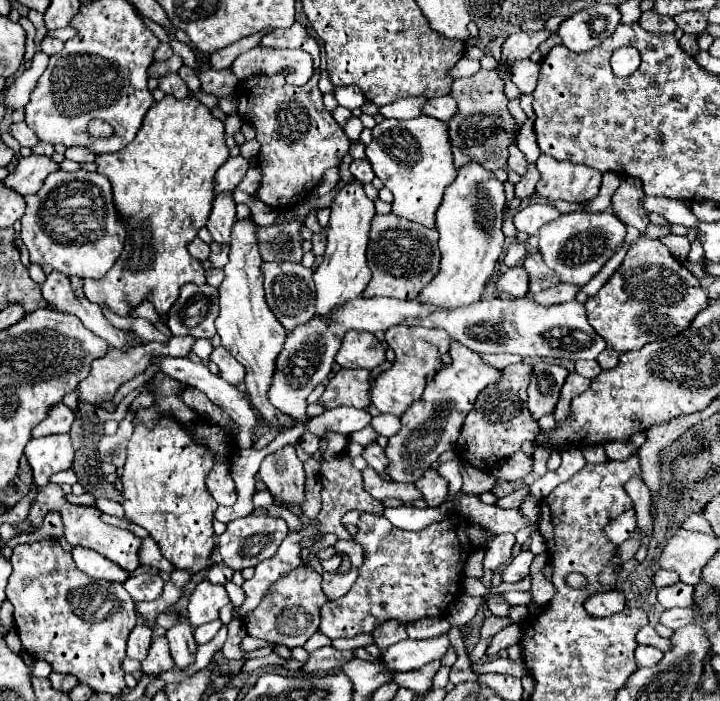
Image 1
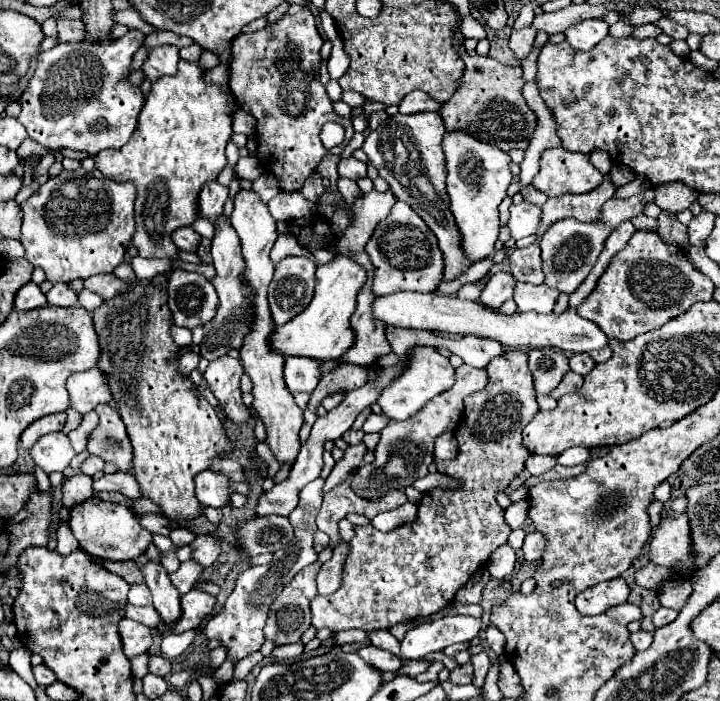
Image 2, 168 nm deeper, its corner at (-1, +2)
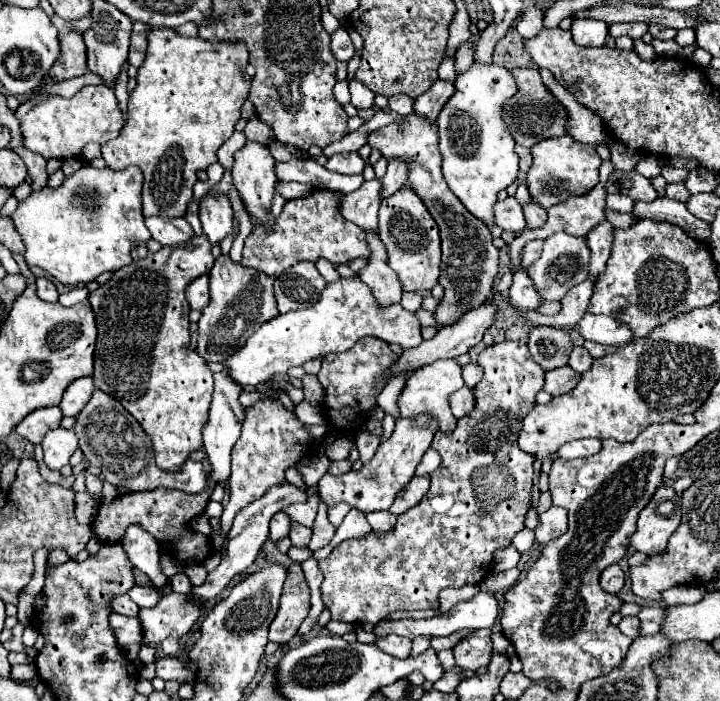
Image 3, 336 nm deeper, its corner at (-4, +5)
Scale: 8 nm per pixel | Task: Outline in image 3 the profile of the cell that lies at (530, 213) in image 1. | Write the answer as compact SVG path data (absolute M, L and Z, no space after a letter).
M510 196L504 202L496 204L494 218L496 218L496 224L508 232L520 234L526 228L526 218L524 218L522 206L518 204L516 198L510 198Z

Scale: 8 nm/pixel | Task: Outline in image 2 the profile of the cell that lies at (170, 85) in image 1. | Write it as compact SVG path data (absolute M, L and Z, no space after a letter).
M159 45L149 49L141 69L149 81L155 81L163 75L177 73L177 63L179 63L179 49L175 45Z

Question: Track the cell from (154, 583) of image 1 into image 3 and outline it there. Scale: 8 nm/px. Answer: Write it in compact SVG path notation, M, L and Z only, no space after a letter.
M134 586L132 590L128 590L128 596L130 596L140 608L152 608L152 606L156 606L156 602L160 600L158 590L152 588L152 586Z

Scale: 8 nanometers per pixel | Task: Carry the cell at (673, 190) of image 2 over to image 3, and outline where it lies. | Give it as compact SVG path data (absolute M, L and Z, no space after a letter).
M664 166L662 168L662 178L668 182L668 184L678 184L678 182L686 182L688 178L688 168L674 168L674 166Z

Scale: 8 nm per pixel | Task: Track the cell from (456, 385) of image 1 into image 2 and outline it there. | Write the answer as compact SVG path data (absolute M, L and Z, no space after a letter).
M461 365L457 369L457 383L433 397L419 413L405 421L389 421L387 427L381 431L381 441L375 447L375 461L369 465L361 465L357 473L353 475L353 489L357 495L375 501L383 497L391 489L405 489L409 487L415 479L427 475L427 467L433 461L433 447L435 447L435 437L441 435L443 431L455 431L455 423L459 423L463 415L463 399L479 391L487 385L487 373L485 369L475 369L471 365Z

